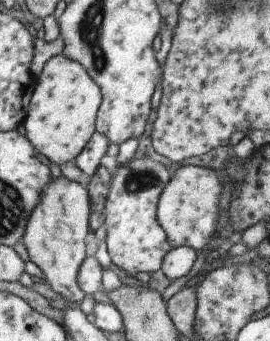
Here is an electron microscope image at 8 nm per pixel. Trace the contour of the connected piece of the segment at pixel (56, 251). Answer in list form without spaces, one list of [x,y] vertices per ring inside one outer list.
[[[64,177],[53,181],[41,192],[41,201],[28,217],[21,243],[28,252],[29,261],[42,271],[42,279],[50,284],[54,293],[67,299],[82,299],[76,281],[80,263],[86,257],[84,239],[91,232],[89,196],[84,185]]]

